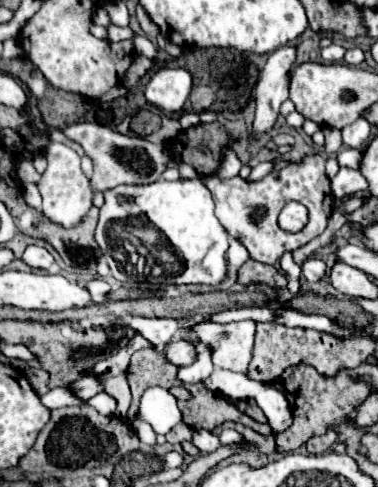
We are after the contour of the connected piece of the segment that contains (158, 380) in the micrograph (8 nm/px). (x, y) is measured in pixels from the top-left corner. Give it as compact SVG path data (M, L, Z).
M144 349L142 353L132 355L128 367L128 383L132 389L132 405L128 417L132 423L138 421L138 399L152 385L182 385L176 377L178 367L166 359L166 353L160 349Z

